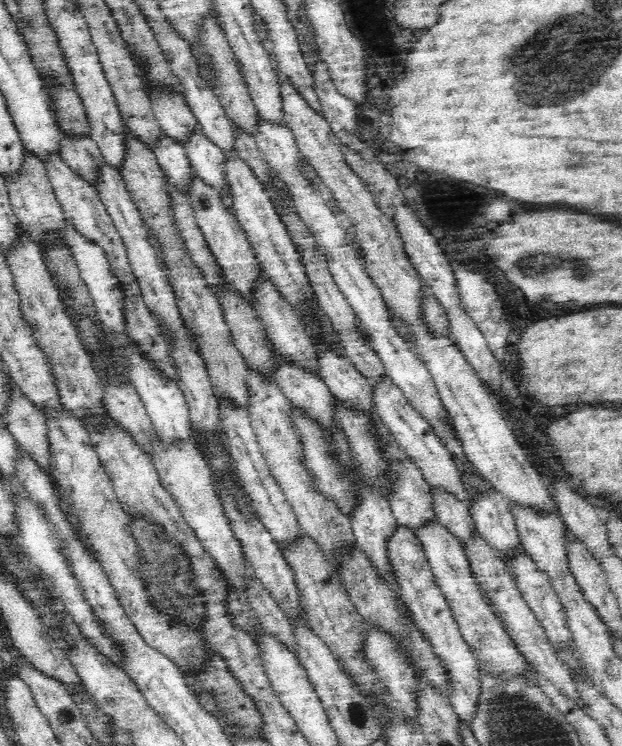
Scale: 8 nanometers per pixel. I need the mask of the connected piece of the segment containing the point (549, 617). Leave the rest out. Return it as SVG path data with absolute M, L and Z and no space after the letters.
M522 556L513 564L513 574L518 588L526 599L528 606L537 614L540 624L549 636L549 642L569 642L568 629L564 628L564 617L561 616L560 605L549 588L548 579L540 573L528 556Z

